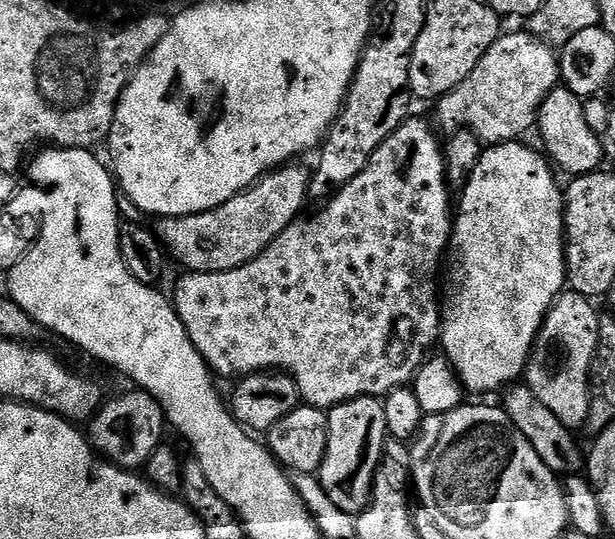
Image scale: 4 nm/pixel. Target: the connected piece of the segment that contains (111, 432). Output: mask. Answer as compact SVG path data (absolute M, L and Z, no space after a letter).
M144 391L133 392L137 393L125 393L114 401L106 400L88 422L87 436L106 461L113 462L121 469L137 471L163 445L161 436L167 430L167 418L157 398Z

